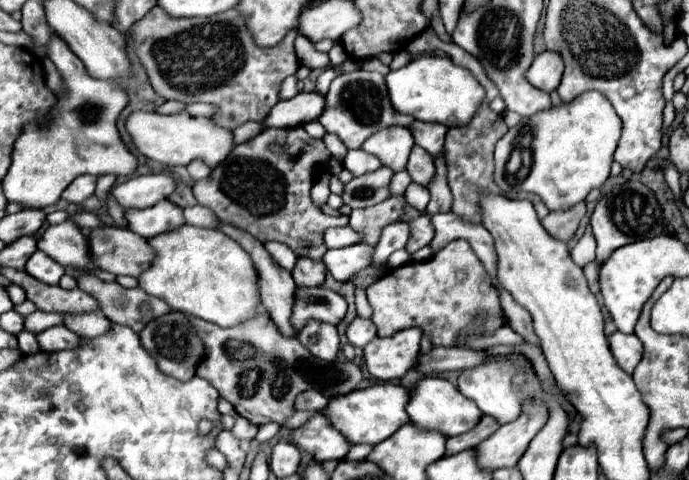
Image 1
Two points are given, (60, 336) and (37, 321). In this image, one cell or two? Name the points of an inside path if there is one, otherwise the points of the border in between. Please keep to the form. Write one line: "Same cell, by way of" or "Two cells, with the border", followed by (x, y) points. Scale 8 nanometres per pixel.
Two cells, with the border (36, 334), (39, 334), (40, 332), (43, 332), (44, 330), (51, 328), (52, 326), (64, 324)

